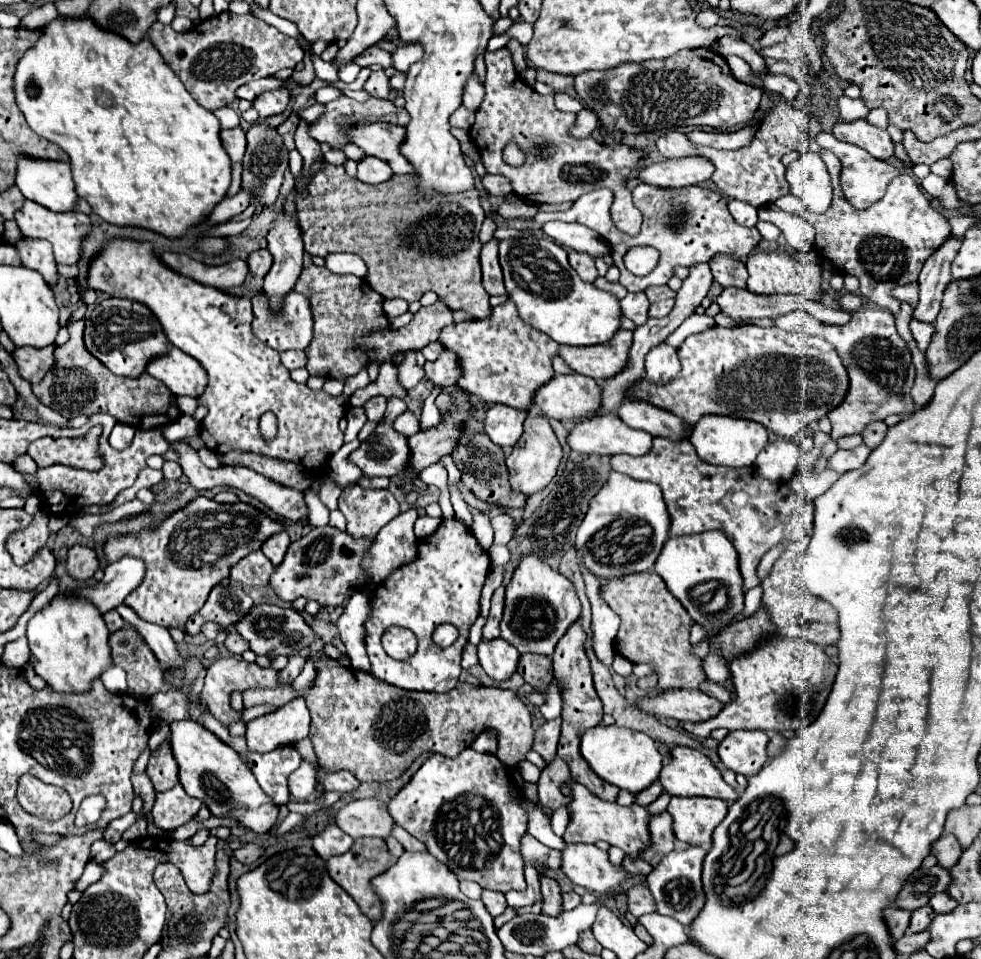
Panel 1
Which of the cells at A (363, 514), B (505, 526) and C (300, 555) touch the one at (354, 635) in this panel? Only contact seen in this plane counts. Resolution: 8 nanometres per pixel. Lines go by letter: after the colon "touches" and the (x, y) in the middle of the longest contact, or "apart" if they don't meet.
A: apart
B: apart
C: touches (352, 594)

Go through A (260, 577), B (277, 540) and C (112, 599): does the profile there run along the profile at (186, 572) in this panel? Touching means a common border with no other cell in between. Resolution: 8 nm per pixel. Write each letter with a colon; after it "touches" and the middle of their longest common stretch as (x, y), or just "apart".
A: touches (240, 560)
B: touches (271, 536)
C: touches (141, 578)

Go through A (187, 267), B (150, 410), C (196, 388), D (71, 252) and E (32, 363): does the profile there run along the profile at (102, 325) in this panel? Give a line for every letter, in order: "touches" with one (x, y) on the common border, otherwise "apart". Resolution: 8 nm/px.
A: apart
B: touches (100, 360)
C: touches (155, 356)
D: apart
E: apart

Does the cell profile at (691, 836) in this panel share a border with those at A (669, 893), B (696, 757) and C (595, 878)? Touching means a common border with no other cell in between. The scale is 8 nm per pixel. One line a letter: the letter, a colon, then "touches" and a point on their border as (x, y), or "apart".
A: touches (695, 845)
B: touches (702, 796)
C: apart

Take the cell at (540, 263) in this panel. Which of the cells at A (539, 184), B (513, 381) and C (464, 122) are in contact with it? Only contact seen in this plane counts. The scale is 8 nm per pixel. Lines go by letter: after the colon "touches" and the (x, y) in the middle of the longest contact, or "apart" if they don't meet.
A: apart
B: touches (530, 324)
C: apart

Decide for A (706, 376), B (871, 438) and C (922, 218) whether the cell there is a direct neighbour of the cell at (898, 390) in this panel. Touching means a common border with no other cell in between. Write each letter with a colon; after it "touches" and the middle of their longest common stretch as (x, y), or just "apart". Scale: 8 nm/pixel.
A: touches (836, 352)
B: touches (870, 423)
C: touches (887, 310)

